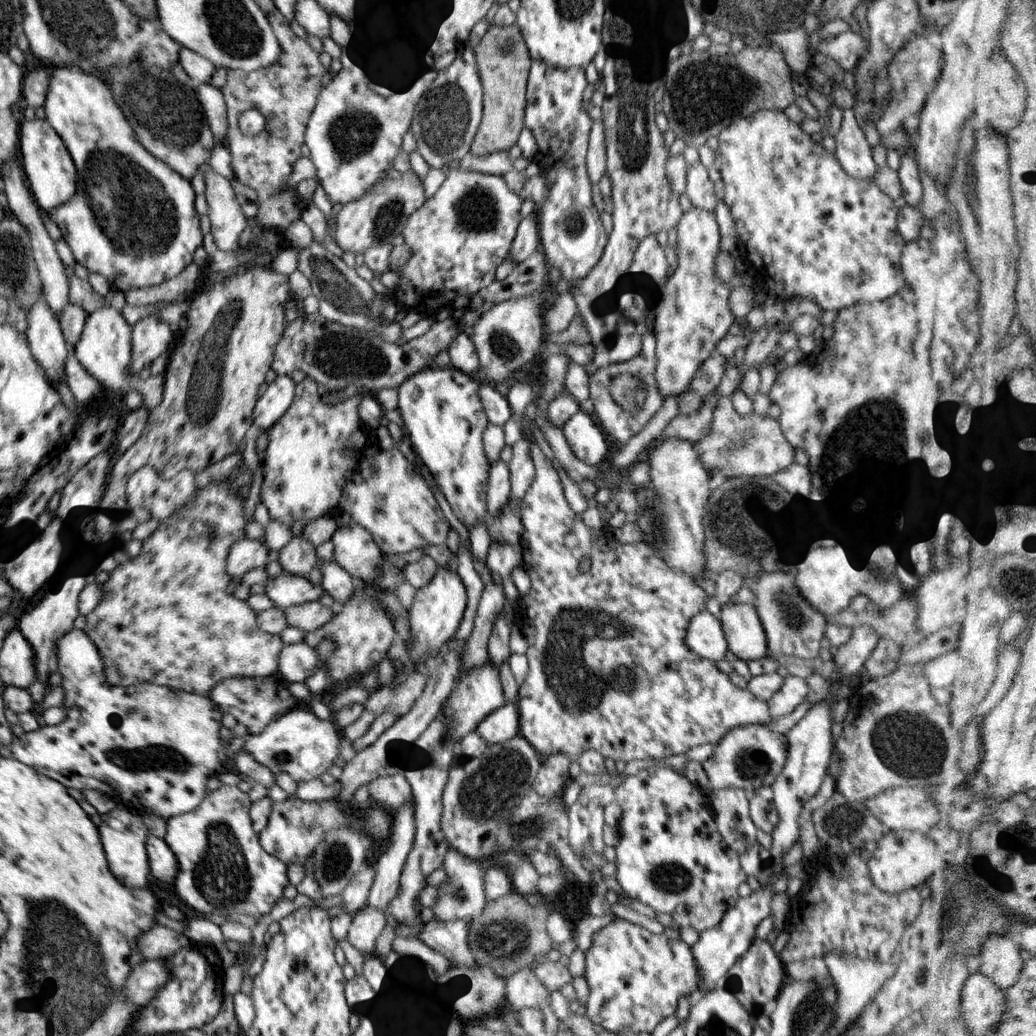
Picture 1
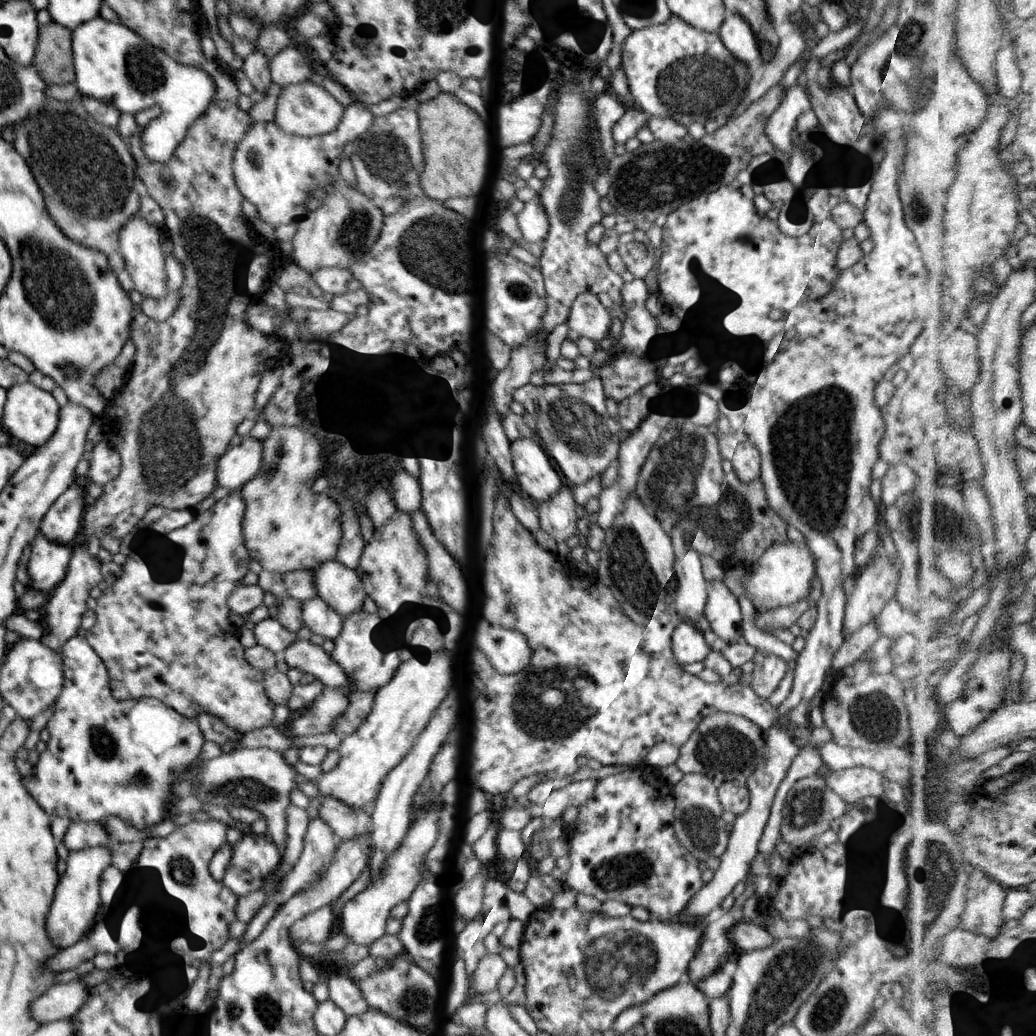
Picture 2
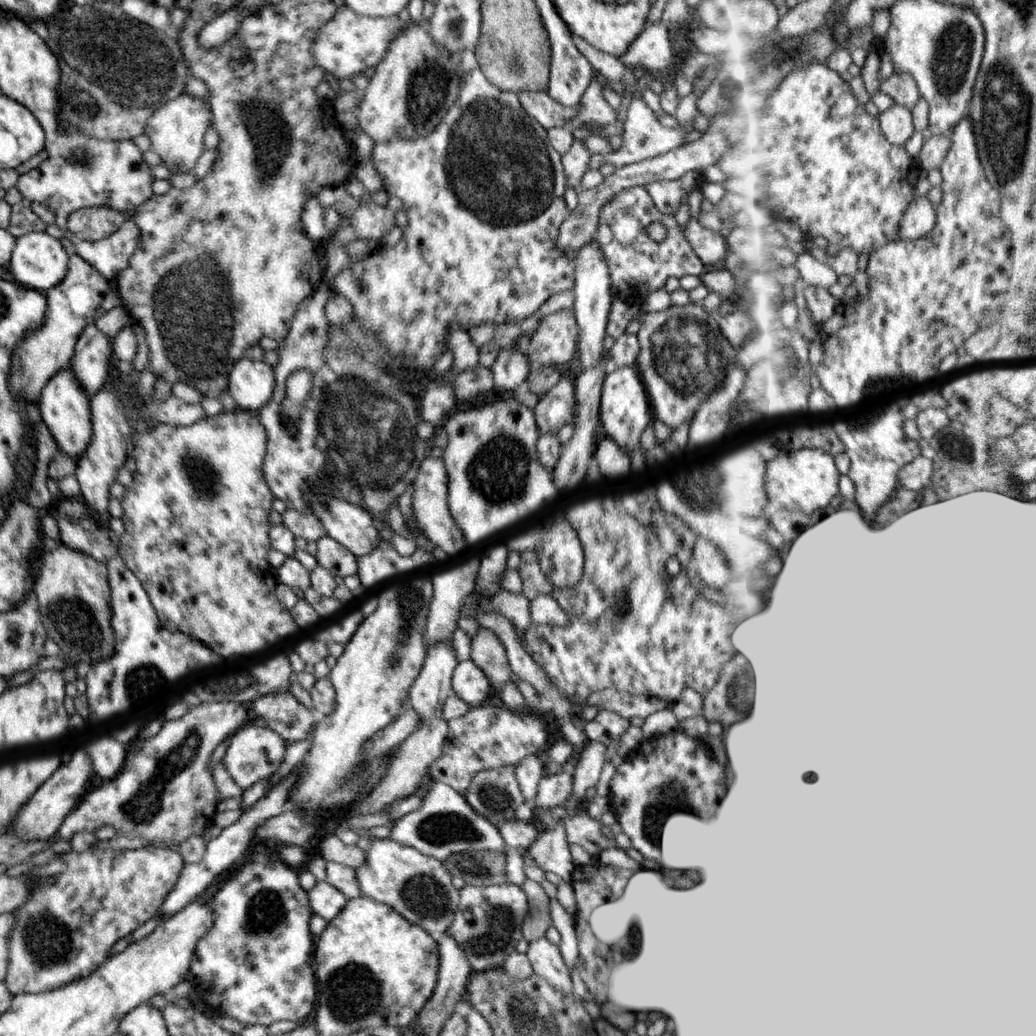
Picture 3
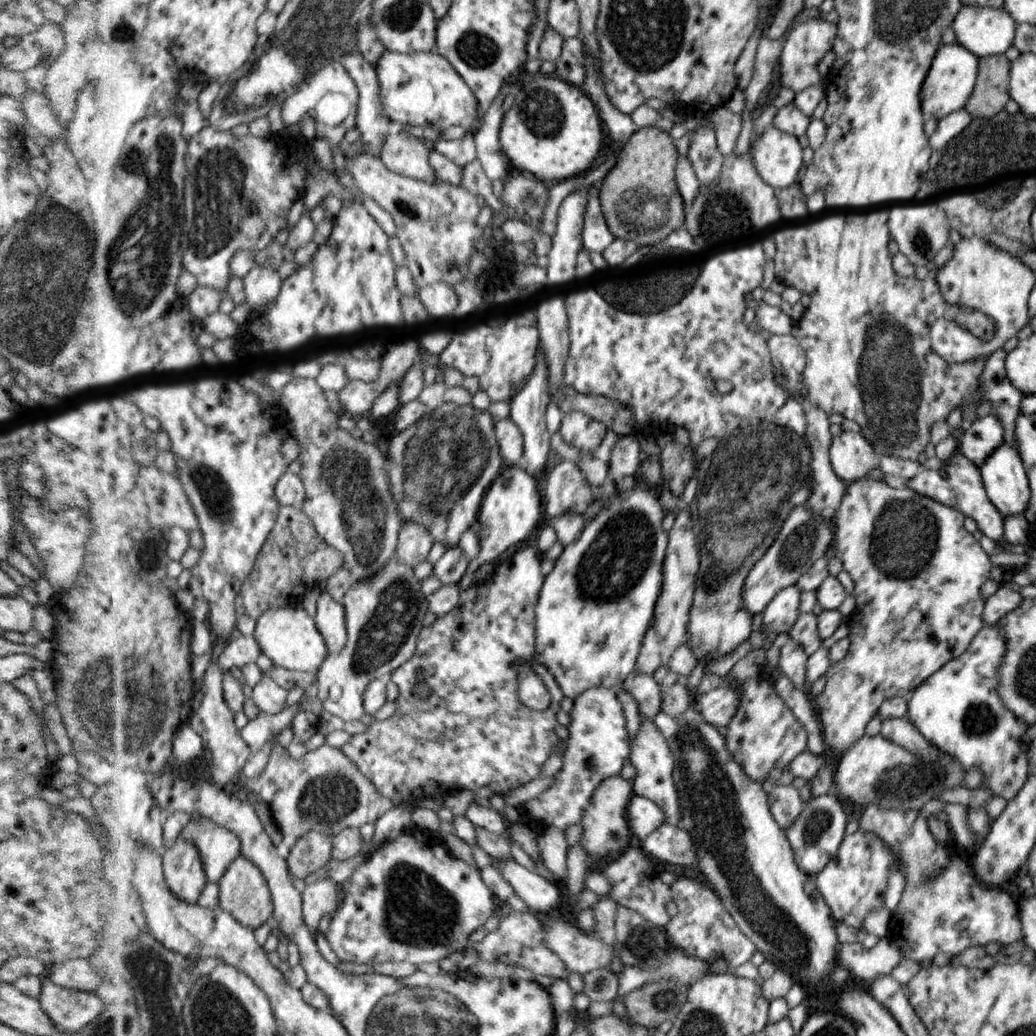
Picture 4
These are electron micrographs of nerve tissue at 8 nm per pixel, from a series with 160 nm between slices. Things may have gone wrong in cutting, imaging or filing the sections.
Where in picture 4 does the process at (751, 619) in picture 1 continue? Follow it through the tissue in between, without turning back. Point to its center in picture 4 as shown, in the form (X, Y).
(328, 617)

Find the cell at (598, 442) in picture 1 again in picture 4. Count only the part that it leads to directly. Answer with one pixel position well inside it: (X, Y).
(509, 512)

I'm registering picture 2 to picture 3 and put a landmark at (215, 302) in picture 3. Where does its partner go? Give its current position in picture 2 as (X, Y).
(187, 412)

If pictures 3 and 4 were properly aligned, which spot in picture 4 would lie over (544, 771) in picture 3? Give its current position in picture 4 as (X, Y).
(563, 889)

